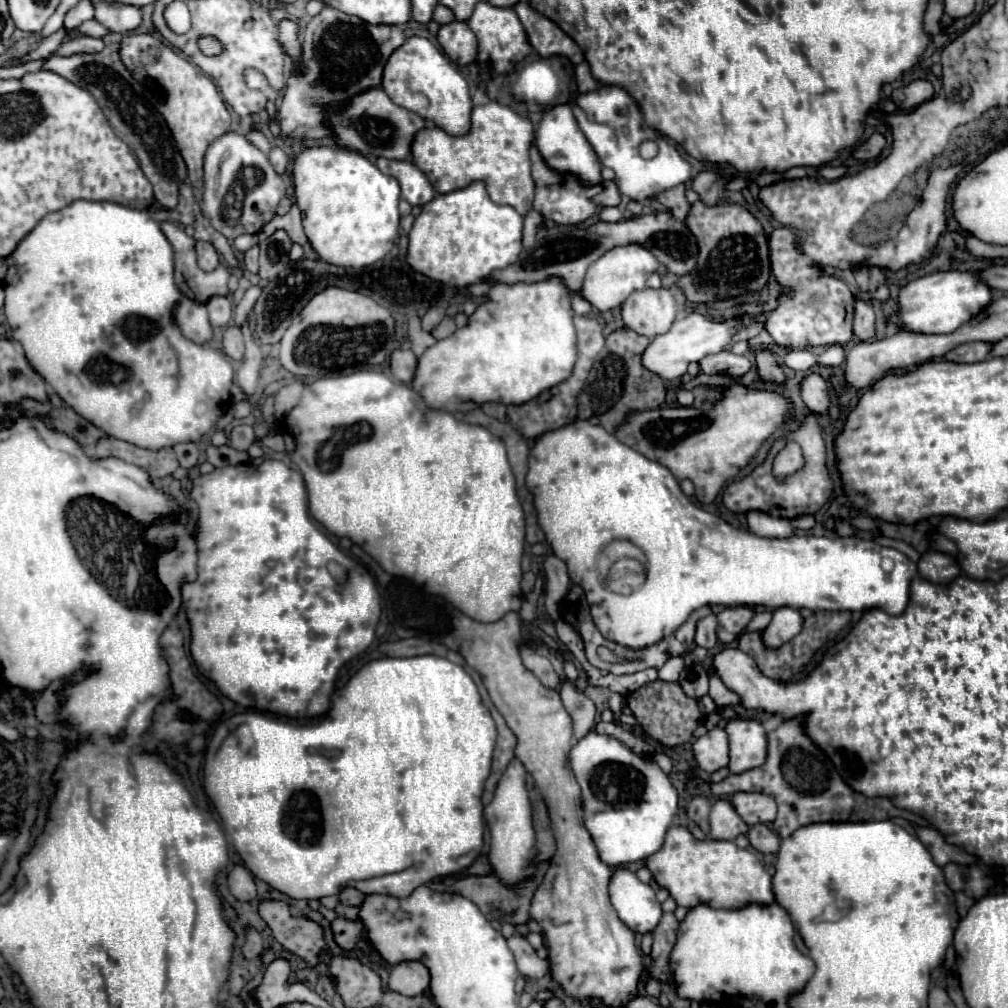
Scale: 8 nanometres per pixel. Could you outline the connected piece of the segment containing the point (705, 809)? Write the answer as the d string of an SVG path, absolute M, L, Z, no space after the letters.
M695 796L687 806L689 820L695 822L705 834L709 834L709 810L711 810L711 804L705 796Z

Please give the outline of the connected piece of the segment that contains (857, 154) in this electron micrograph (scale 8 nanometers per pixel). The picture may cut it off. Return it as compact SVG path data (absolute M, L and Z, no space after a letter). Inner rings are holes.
M875 132L869 140L865 140L863 144L859 144L853 150L851 156L857 158L857 160L871 160L871 158L877 158L879 156L879 152L883 150L883 146L885 146L885 138L879 132Z

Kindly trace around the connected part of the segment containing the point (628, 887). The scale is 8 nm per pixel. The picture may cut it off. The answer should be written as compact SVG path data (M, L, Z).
M615 870L609 894L617 916L629 930L639 934L655 932L663 912L655 898L655 890L649 884L643 884L629 870Z

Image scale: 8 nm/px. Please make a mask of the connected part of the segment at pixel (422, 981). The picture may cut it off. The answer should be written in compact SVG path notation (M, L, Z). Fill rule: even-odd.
M401 962L391 970L389 988L405 996L417 996L429 990L431 974L421 962Z

